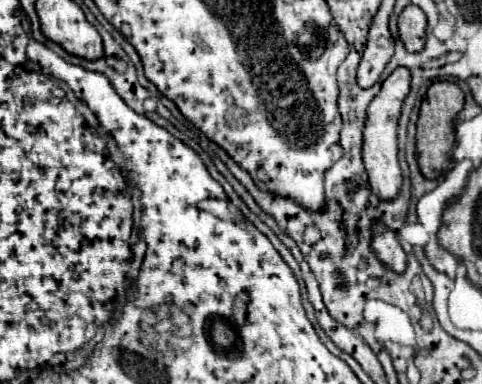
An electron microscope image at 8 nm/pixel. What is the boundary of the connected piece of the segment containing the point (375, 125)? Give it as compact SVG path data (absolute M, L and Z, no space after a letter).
M396 68L382 84L380 94L372 100L368 108L368 124L364 130L364 166L370 180L370 190L378 196L378 200L394 200L402 186L402 170L398 162L398 118L402 112L402 102L410 92L410 70Z

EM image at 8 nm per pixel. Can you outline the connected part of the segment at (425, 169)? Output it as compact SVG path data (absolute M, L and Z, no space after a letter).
M434 82L420 106L420 118L418 118L418 134L416 134L416 150L418 150L418 164L420 172L426 178L438 178L442 172L444 162L450 158L450 152L456 144L454 138L454 120L458 112L464 108L464 92L458 88L458 84L452 82Z

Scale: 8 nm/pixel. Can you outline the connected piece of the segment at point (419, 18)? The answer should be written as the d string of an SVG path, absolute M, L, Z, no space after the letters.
M406 6L398 20L400 38L408 52L420 52L426 42L426 14L418 6Z

